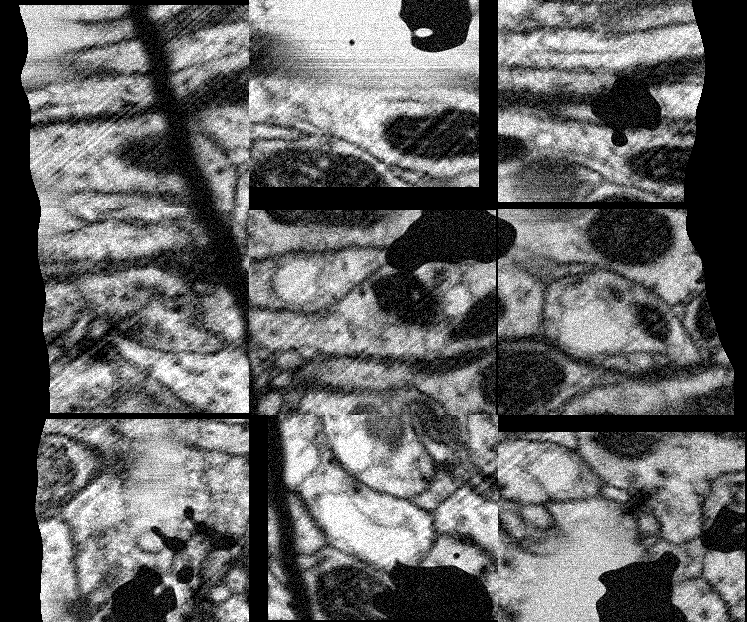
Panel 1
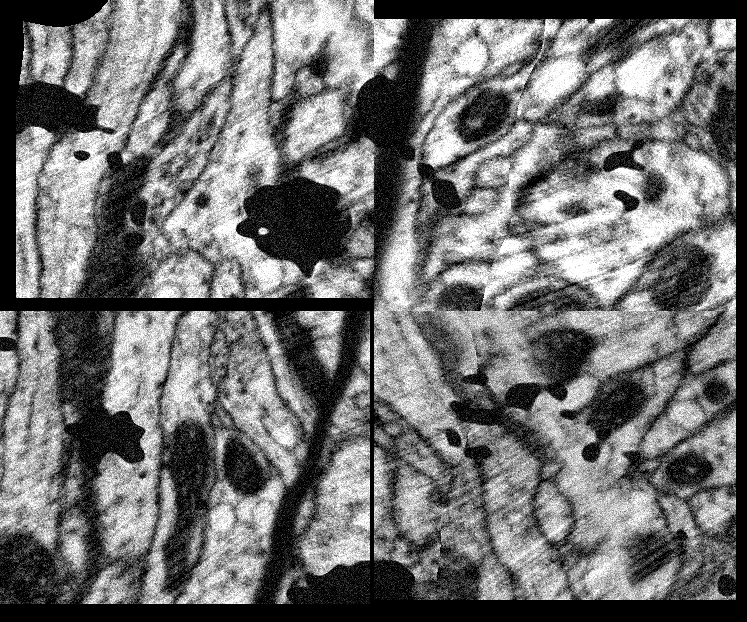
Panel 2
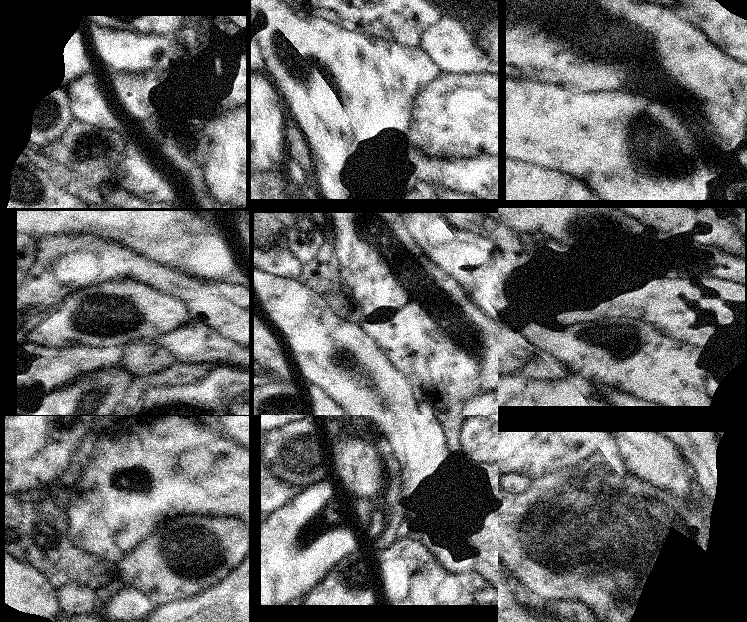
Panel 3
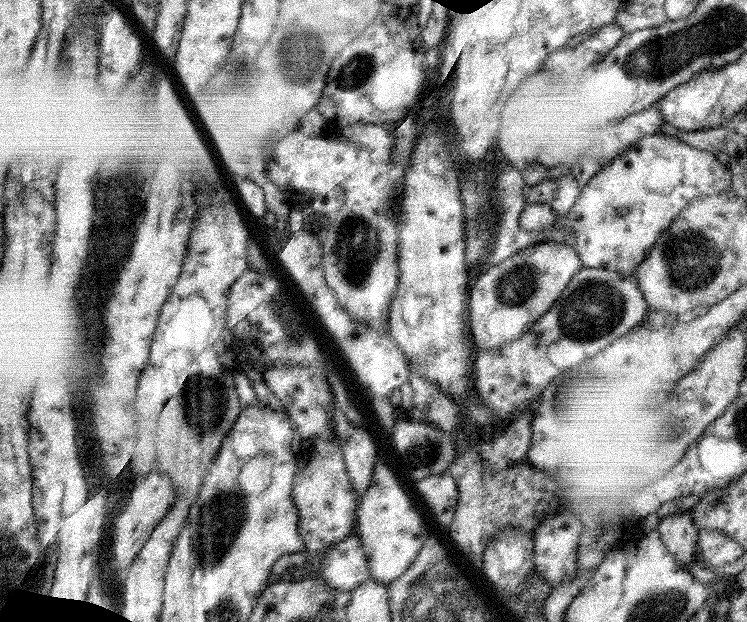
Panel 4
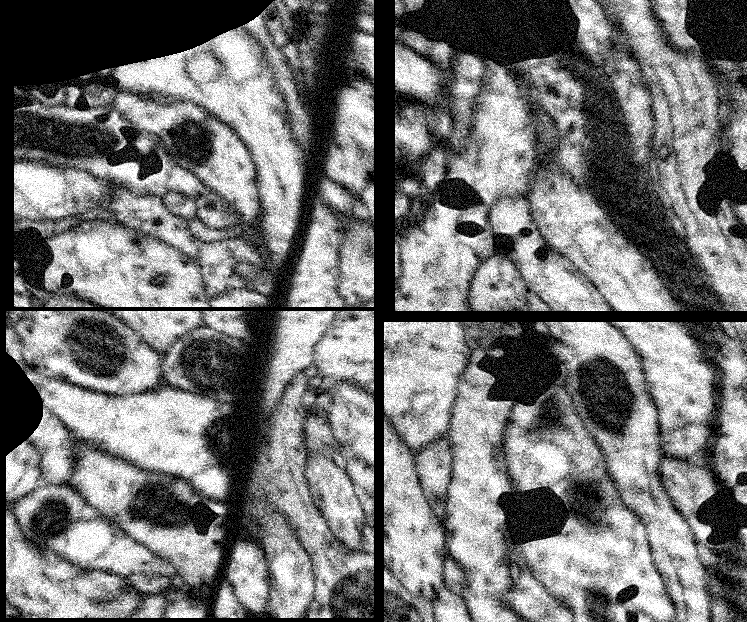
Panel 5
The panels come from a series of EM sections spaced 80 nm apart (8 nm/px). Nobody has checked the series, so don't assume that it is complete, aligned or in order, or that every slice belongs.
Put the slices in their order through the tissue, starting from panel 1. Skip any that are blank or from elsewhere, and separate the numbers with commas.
1, 4, 5, 2, 3

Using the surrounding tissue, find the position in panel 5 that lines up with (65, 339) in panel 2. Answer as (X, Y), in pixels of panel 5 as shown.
(712, 261)

